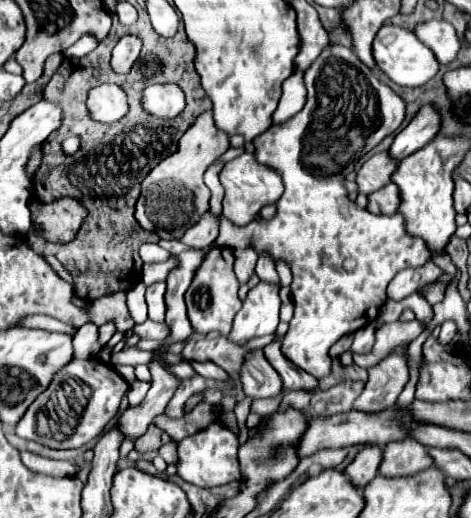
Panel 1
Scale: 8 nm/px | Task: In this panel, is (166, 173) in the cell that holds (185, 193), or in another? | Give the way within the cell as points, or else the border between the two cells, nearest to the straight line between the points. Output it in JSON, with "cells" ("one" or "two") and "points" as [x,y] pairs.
{"cells":"one","points":[[177,179]]}

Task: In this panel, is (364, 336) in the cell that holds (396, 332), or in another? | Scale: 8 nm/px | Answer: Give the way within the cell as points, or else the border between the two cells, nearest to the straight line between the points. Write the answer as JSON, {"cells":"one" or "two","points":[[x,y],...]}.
{"cells":"two","points":[[352,354],[370,353],[370,351],[373,349],[373,345],[375,344],[375,333],[377,331],[377,327]]}

